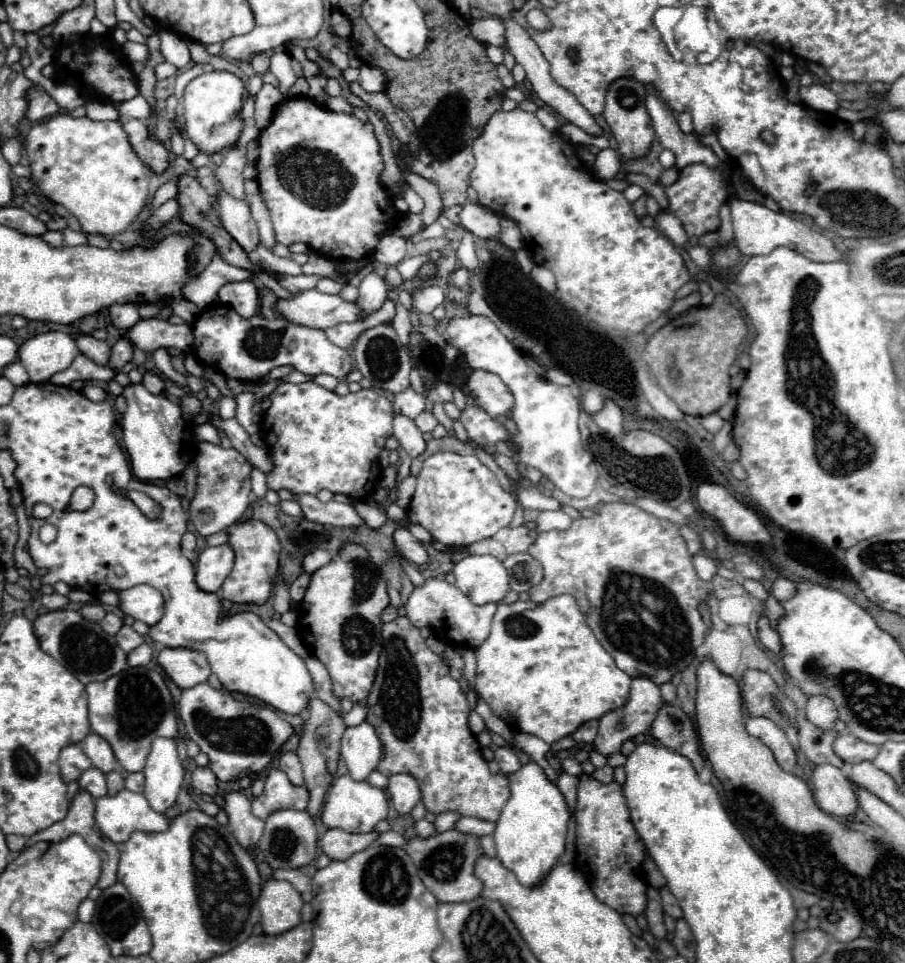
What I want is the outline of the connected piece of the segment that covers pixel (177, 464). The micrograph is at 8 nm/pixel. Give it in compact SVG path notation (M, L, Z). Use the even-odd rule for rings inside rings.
M143 385L125 387L127 411L123 415L123 441L131 459L135 477L141 481L159 481L171 479L181 473L193 455L193 435L185 423L179 405L167 397L149 393Z

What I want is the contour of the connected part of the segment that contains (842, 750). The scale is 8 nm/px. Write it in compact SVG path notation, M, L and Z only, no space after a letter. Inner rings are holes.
M843 733L835 739L835 753L845 763L859 763L859 761L873 761L875 755L879 753L879 747L865 743L849 733Z

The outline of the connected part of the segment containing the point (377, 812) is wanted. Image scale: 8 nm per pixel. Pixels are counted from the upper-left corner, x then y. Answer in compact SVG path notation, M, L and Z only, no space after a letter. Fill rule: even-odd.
M349 775L337 777L333 785L329 787L329 793L325 797L325 805L321 811L321 821L327 829L343 829L347 833L369 833L373 827L387 817L387 799L385 791L371 787L367 781L355 781Z

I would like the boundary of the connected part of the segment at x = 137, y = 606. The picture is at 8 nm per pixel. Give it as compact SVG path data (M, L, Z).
M135 585L119 593L119 609L147 625L155 625L163 617L163 595L151 585Z

